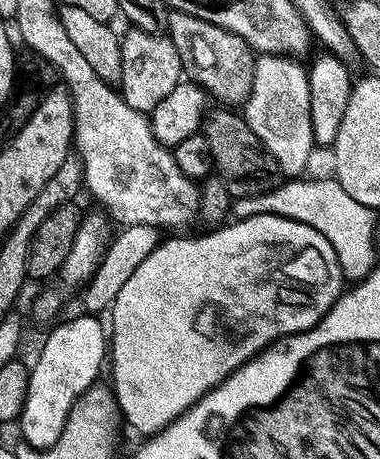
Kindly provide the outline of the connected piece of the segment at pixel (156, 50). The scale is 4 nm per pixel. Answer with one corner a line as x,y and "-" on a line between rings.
134,28
128,31
127,35
125,33
122,35
119,44
121,72
117,86
123,95
125,104
129,104
129,108
150,115
151,111
157,108
157,104
161,104
161,100
165,100
165,96
169,96
173,88
177,88
177,84
184,81
181,56
170,37
163,34
150,34

